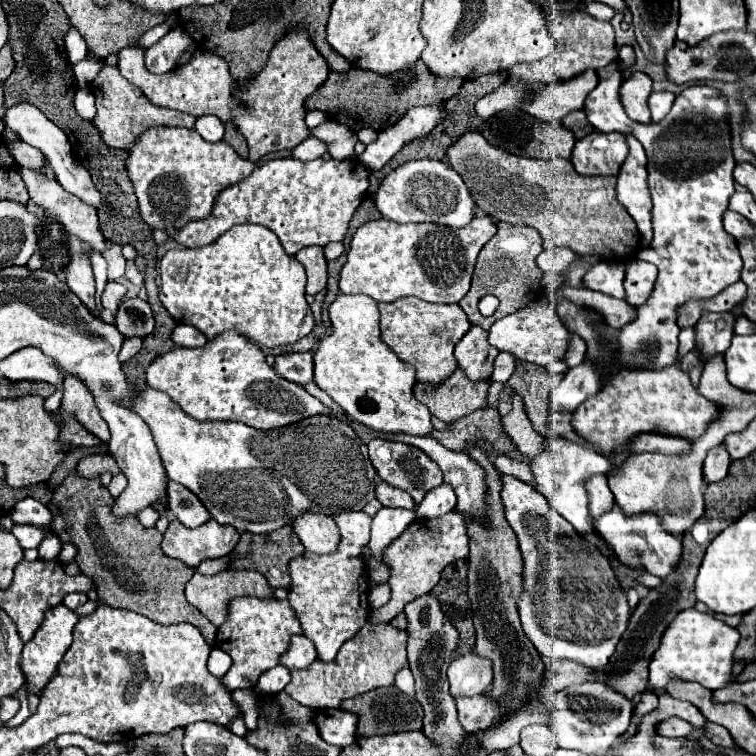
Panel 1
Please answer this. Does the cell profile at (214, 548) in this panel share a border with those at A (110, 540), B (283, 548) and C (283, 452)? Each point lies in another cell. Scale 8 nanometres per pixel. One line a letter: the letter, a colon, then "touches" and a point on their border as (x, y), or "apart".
A: touches (173, 558)
B: touches (235, 545)
C: touches (226, 523)

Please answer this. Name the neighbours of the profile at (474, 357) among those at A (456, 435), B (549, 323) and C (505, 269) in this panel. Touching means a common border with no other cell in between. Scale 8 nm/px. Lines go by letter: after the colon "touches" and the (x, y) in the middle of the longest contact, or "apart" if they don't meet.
A: apart
B: touches (490, 343)
C: touches (479, 326)

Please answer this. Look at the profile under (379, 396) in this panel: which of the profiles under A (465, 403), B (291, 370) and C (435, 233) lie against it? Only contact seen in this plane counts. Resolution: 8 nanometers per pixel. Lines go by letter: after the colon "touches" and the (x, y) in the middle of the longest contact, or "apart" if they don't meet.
A: touches (420, 400)
B: touches (313, 365)
C: touches (360, 293)

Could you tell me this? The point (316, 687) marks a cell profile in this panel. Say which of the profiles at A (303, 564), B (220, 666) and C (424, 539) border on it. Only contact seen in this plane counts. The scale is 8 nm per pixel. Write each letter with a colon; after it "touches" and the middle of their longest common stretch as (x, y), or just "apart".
A: touches (341, 645)
B: apart
C: touches (378, 623)

